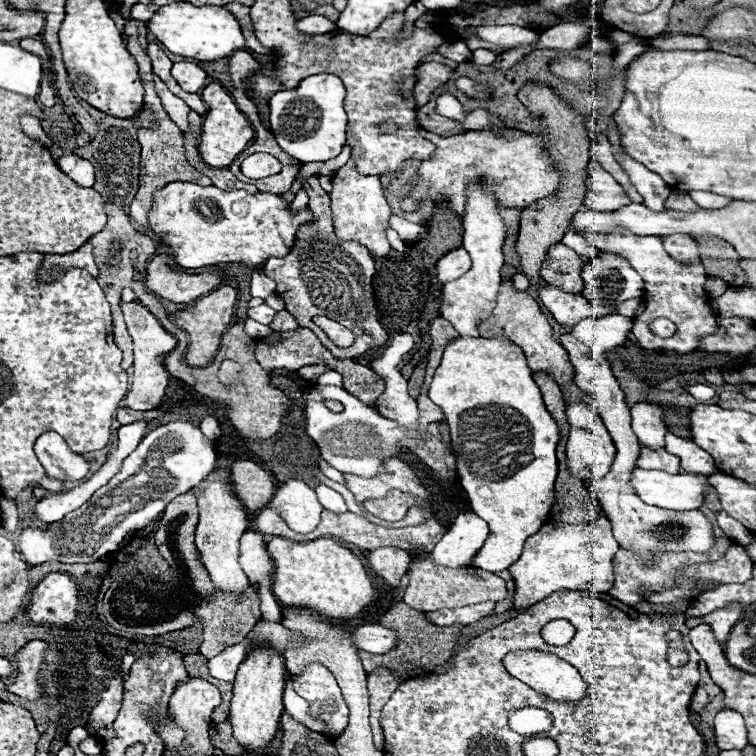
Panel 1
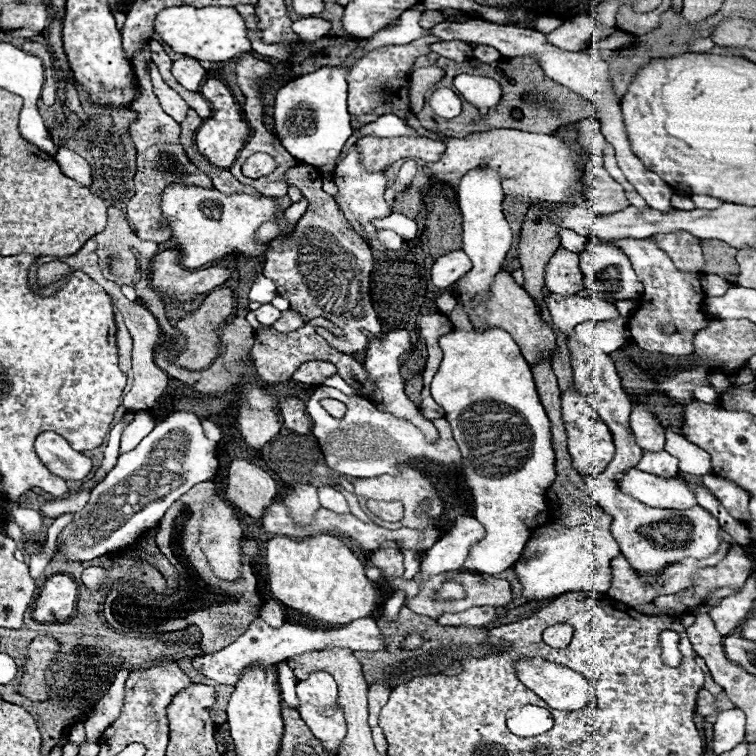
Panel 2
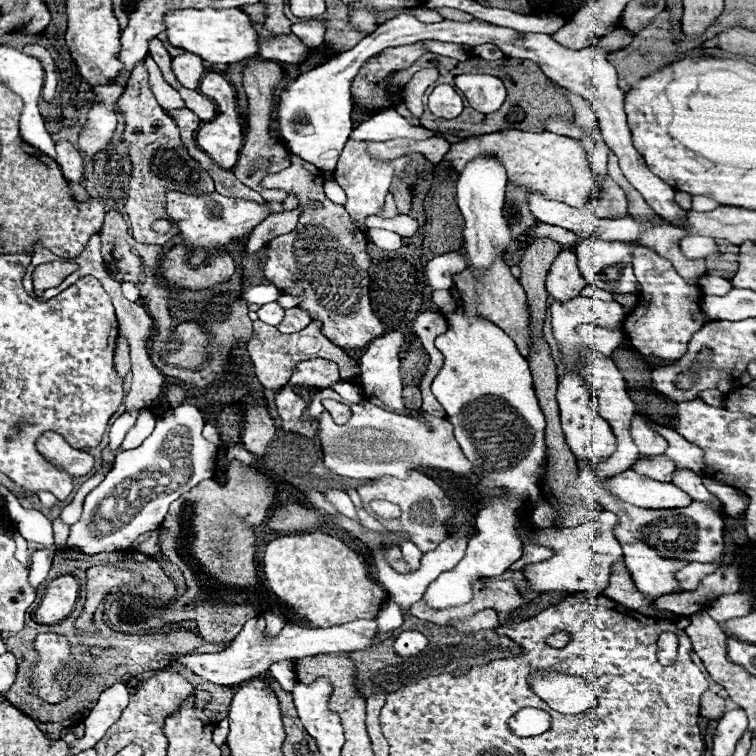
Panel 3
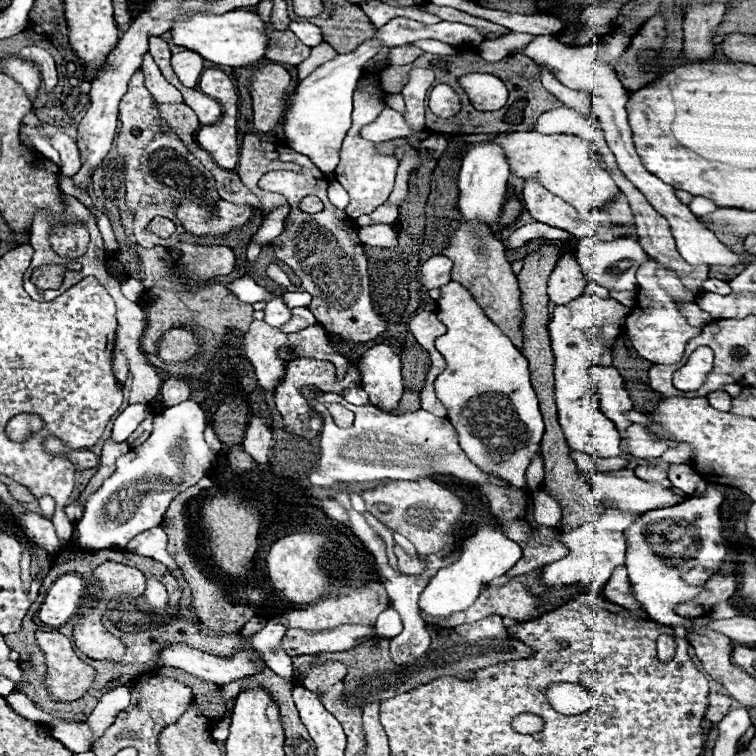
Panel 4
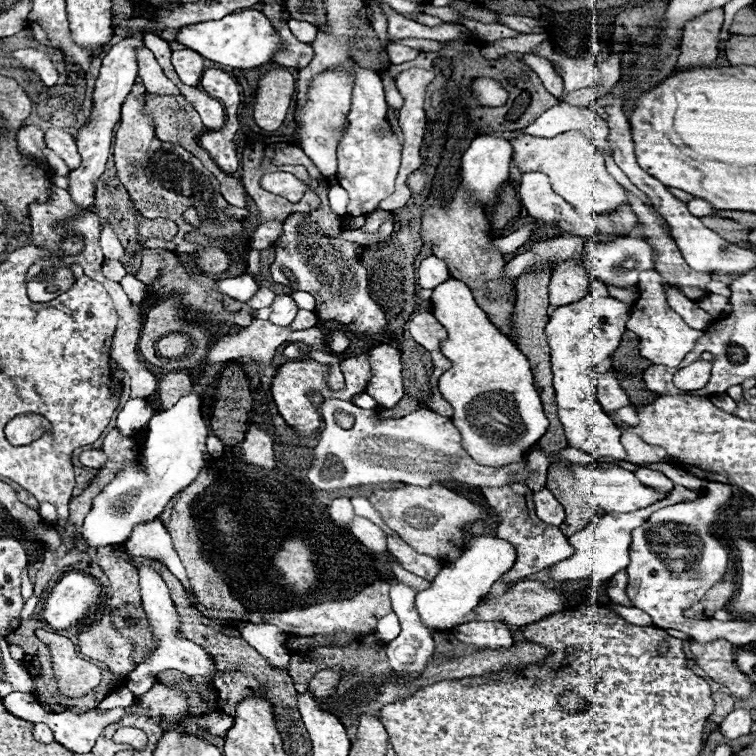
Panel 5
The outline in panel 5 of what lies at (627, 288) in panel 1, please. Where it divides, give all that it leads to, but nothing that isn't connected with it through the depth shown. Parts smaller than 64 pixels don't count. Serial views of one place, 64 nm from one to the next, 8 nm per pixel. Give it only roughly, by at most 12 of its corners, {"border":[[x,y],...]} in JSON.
{"border":[[642,238],[584,242],[582,266],[592,278],[632,288],[654,266]]}

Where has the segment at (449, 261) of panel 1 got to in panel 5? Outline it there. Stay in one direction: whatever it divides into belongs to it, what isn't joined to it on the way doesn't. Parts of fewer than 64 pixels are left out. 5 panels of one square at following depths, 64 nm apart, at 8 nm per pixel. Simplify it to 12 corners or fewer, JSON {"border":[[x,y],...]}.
{"border":[[436,256],[422,260],[418,284],[436,288],[450,278],[448,266]]}

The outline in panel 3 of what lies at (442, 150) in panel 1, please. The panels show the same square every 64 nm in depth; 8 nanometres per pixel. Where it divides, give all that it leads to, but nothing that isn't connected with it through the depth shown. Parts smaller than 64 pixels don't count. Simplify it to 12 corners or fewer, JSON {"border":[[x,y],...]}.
{"border":[[500,130],[452,144],[460,174],[484,154],[508,182],[584,208],[602,182],[582,142]]}

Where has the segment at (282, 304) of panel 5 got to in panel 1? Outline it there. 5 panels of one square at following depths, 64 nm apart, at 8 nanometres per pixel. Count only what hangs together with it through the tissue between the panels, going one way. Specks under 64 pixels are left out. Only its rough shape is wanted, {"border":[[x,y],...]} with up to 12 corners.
{"border":[[266,304],[248,308],[248,318],[270,326],[276,310]]}

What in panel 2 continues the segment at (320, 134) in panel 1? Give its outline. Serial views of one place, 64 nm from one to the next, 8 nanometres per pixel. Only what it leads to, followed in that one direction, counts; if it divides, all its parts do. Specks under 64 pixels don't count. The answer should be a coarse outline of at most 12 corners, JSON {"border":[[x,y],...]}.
{"border":[[348,66],[320,68],[274,100],[280,144],[334,164],[352,136]]}

